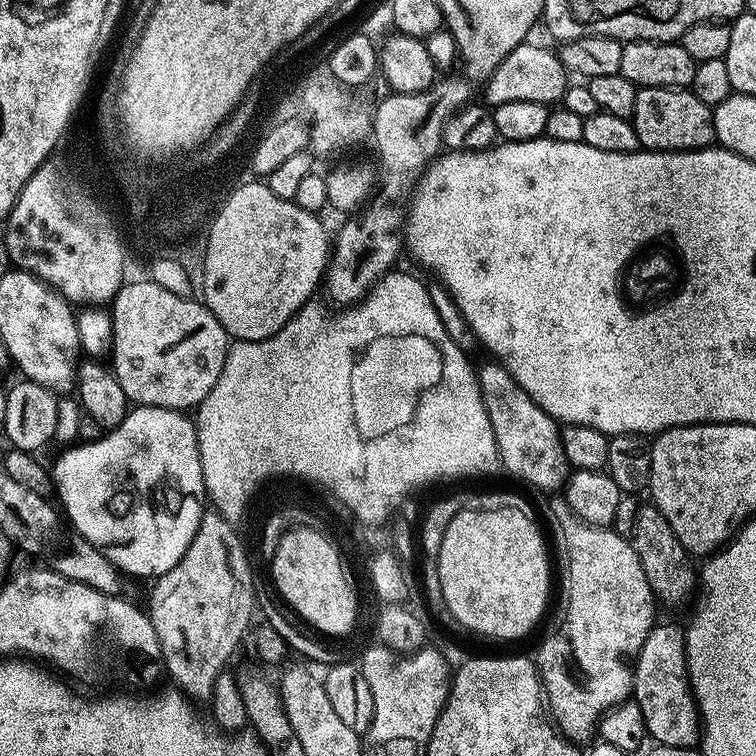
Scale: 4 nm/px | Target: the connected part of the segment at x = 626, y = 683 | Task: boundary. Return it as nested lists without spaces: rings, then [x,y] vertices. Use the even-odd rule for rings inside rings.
[[[627,661],[621,662],[620,668],[592,668],[592,672],[584,672],[584,668],[560,668],[560,672],[552,672],[548,668],[548,672],[539,672],[539,677],[549,713],[557,729],[566,736],[572,734],[572,728],[582,718],[597,719],[605,710],[622,704],[634,688],[634,672]],[[576,676],[588,680],[588,684],[576,684]]]

